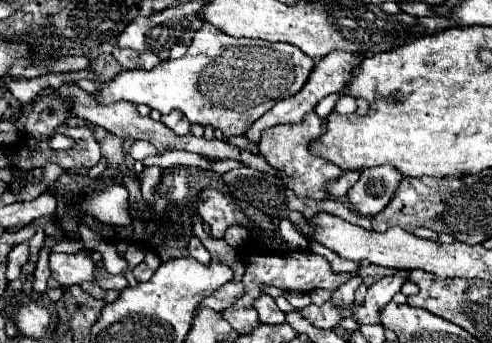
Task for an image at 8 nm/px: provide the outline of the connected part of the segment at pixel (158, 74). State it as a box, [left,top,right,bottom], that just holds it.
[95,24,313,138]

